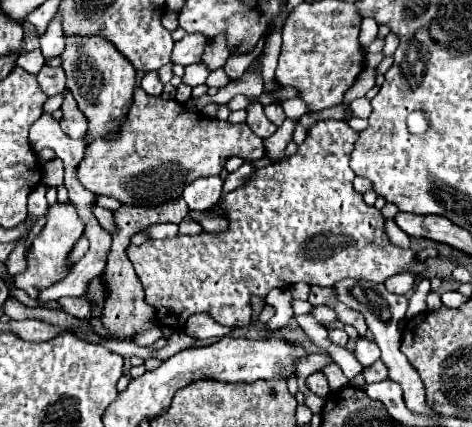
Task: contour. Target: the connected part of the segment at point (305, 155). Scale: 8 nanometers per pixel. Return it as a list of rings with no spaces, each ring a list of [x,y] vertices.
[[[326,119],[326,121],[320,121],[320,123],[314,123],[310,129],[308,129],[308,135],[304,139],[304,143],[298,147],[298,151],[294,155],[290,155],[288,159],[284,159],[282,163],[274,163],[274,165],[266,165],[262,169],[258,169],[254,173],[254,177],[250,177],[250,181],[246,181],[242,187],[230,191],[230,193],[224,193],[220,203],[214,205],[214,209],[220,209],[222,211],[222,217],[228,219],[228,229],[224,233],[200,233],[196,237],[174,237],[174,239],[162,239],[162,241],[146,241],[142,245],[130,245],[126,249],[128,253],[128,259],[132,261],[134,269],[136,269],[136,275],[144,287],[144,295],[146,295],[146,303],[150,307],[154,307],[156,311],[157,321],[164,327],[170,327],[170,329],[184,329],[184,323],[190,315],[194,313],[208,313],[214,321],[218,321],[220,325],[230,325],[230,327],[244,327],[250,323],[252,319],[252,303],[250,303],[250,297],[252,295],[260,295],[262,299],[268,295],[268,291],[276,289],[276,287],[290,287],[294,283],[308,283],[308,285],[322,285],[322,287],[332,287],[336,281],[340,279],[368,279],[368,281],[374,281],[374,283],[384,283],[388,277],[396,275],[396,273],[402,273],[404,271],[410,271],[410,273],[416,273],[420,275],[426,265],[422,261],[416,259],[414,251],[410,249],[400,249],[396,245],[392,245],[386,237],[386,231],[384,231],[384,217],[382,213],[376,209],[376,207],[368,207],[362,199],[360,193],[354,191],[352,187],[352,179],[354,179],[354,171],[350,169],[350,151],[354,147],[358,139],[358,133],[344,121],[334,121],[334,119]]]

